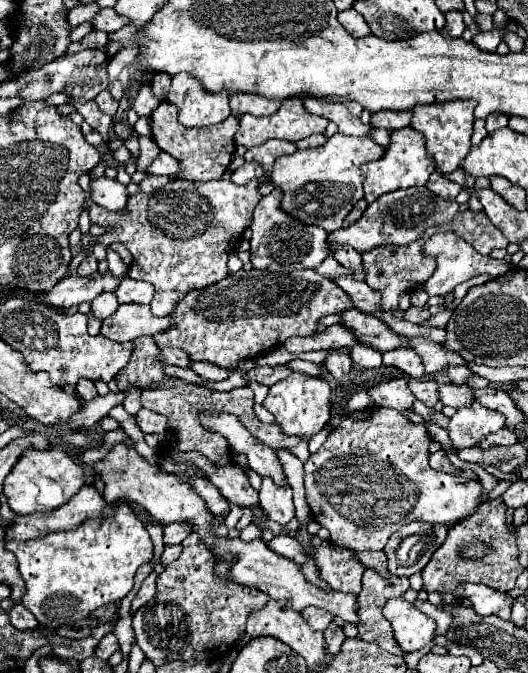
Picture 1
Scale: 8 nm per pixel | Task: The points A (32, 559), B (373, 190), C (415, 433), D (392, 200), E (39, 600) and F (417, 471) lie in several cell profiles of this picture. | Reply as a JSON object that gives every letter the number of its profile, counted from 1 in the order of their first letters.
{"A":1,"B":2,"C":3,"D":4,"E":1,"F":3}

